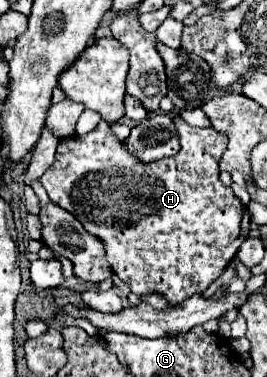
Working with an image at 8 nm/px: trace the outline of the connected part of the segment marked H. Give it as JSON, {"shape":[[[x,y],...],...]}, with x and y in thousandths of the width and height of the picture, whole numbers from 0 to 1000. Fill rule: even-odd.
{"shape":[[[655,305],[648,321],[678,374],[678,401],[655,416],[536,432],[468,395],[416,347],[416,332],[378,321],[363,342],[311,363],[273,358],[228,369],[206,432],[146,475],[199,538],[273,565],[341,623],[386,639],[423,724],[468,745],[498,777],[596,777],[633,809],[663,809],[715,782],[753,782],[865,698],[925,634],[940,597],[925,549],[880,523],[873,501],[820,475],[820,422],[850,395],[850,363],[798,337],[715,337],[670,305]]]}

